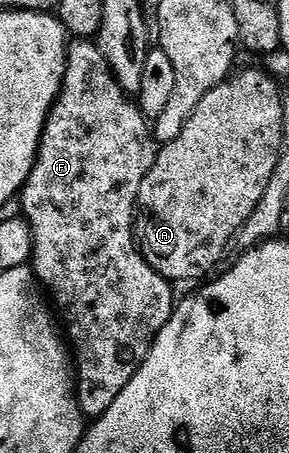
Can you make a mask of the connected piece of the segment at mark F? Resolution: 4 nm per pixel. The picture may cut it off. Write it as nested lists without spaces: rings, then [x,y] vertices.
[[[92,39],[73,40],[68,46],[68,58],[64,60],[64,78],[60,93],[52,104],[52,110],[44,124],[44,134],[40,136],[40,150],[36,152],[36,162],[32,164],[32,170],[19,194],[18,202],[20,201],[21,207],[24,208],[22,210],[24,220],[32,228],[32,259],[30,262],[32,271],[36,274],[37,282],[46,290],[47,296],[49,298],[52,296],[56,300],[57,310],[55,309],[55,312],[58,317],[58,312],[60,312],[59,320],[62,322],[62,329],[66,334],[71,356],[74,358],[74,380],[78,386],[76,401],[80,405],[80,412],[88,419],[100,417],[110,407],[110,403],[114,403],[114,399],[122,395],[126,383],[130,383],[130,379],[134,379],[134,375],[142,367],[146,355],[156,341],[156,335],[162,331],[162,327],[166,327],[174,308],[173,282],[158,275],[158,271],[154,271],[146,263],[144,256],[140,254],[134,232],[136,200],[150,167],[156,162],[157,152],[158,145],[154,140],[149,118],[140,112],[139,104],[116,82],[116,77],[113,76],[112,69],[106,63],[99,44]]]

